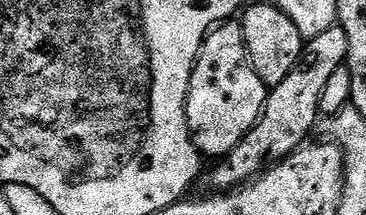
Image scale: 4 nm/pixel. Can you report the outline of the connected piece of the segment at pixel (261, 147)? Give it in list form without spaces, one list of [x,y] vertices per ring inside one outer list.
[[[340,25],[308,40],[295,70],[268,92],[261,119],[245,134],[240,145],[218,162],[221,164],[214,171],[204,172],[203,183],[205,179],[208,190],[213,193],[232,191],[260,175],[262,171],[269,170],[274,163],[280,163],[302,146],[310,138],[309,130],[316,125],[317,119],[319,123],[319,108],[327,80],[331,73],[335,73],[335,69],[346,66],[346,57],[347,33]]]

